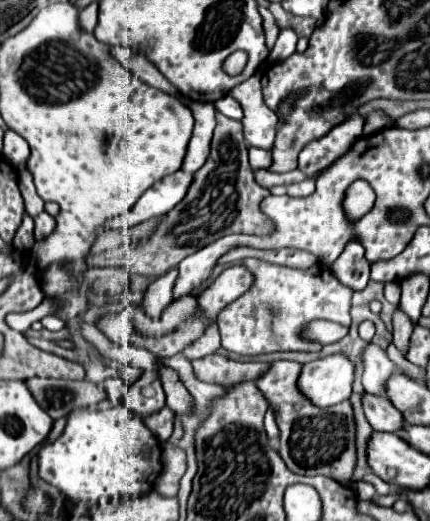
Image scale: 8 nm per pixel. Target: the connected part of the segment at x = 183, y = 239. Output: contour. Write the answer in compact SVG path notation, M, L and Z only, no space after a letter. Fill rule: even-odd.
M217 111L217 127L211 141L211 153L207 163L193 175L193 185L171 213L165 215L165 257L163 249L157 249L161 233L153 233L153 251L141 247L141 273L161 275L179 265L187 253L199 251L205 245L221 239L229 233L265 235L271 231L271 221L261 213L259 203L269 191L253 179L253 169L247 159L247 145L243 139L243 127L239 121L225 117ZM145 257L145 259L143 259Z

